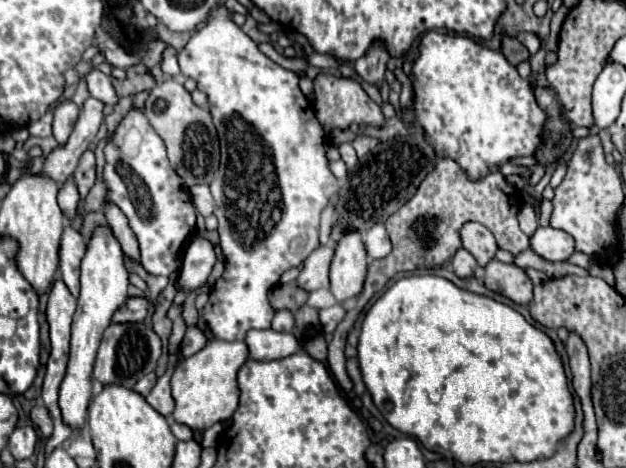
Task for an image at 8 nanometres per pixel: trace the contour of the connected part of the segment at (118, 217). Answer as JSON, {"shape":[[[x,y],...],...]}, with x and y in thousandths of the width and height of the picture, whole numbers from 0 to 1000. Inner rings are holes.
{"shape":[[[171,429],[171,438],[168,438],[168,468],[171,468],[184,511],[190,515],[196,541],[206,545],[212,558],[222,558],[222,524],[219,524],[219,511],[216,511],[212,494],[206,489],[206,472],[196,459],[196,451],[184,434]]]}

